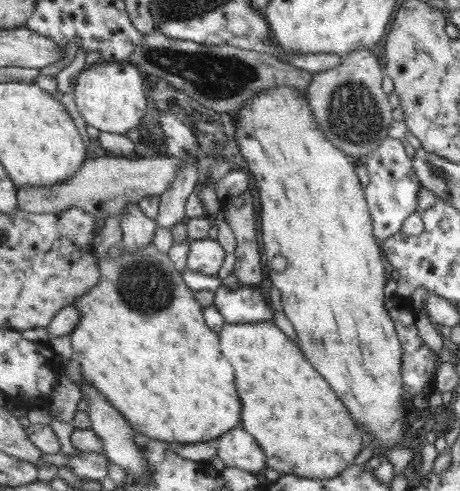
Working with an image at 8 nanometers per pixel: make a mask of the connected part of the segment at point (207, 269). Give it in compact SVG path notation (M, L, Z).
M192 239L188 247L187 268L193 275L216 276L224 262L224 256L226 254L222 246L214 242L214 239Z

